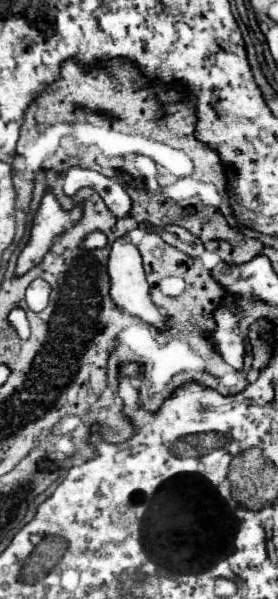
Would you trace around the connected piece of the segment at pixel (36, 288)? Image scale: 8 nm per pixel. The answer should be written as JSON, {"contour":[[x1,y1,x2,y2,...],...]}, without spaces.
{"contour":[[36,279,28,287,28,307,30,309,44,309,50,299,50,283,44,279]]}

